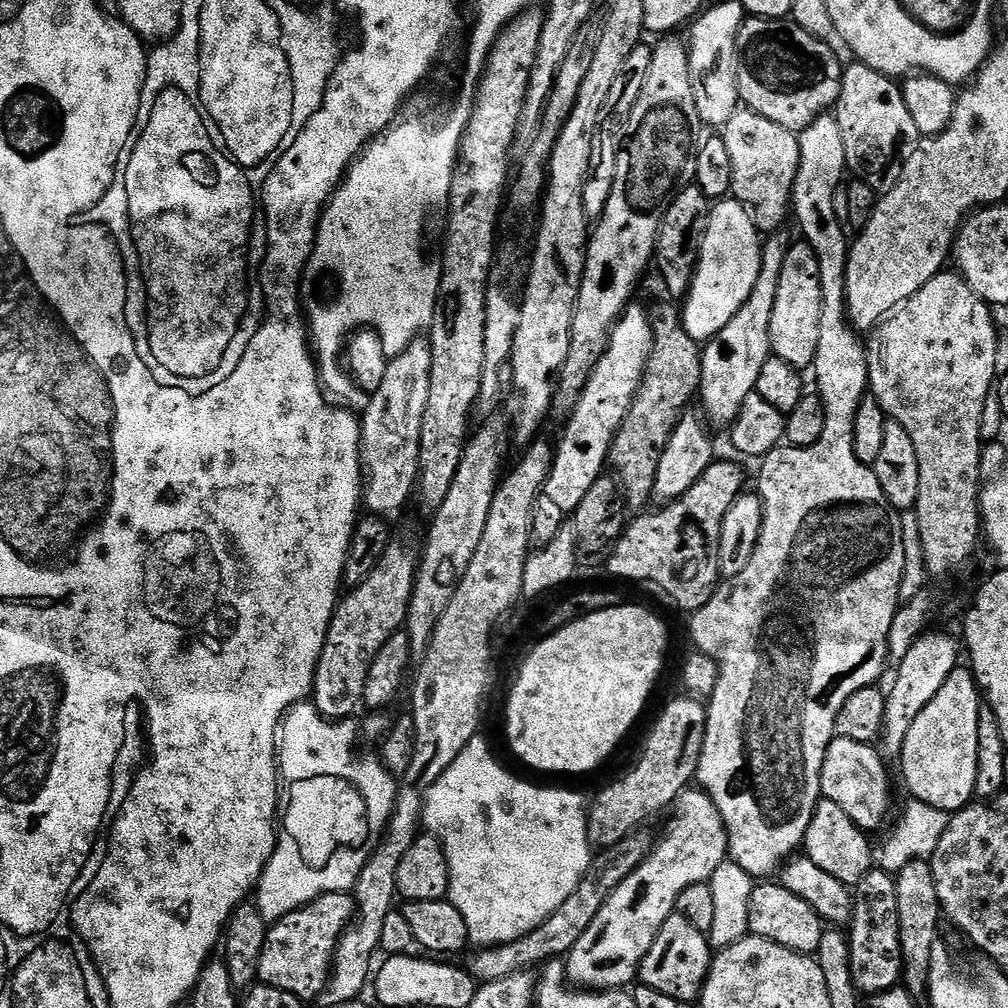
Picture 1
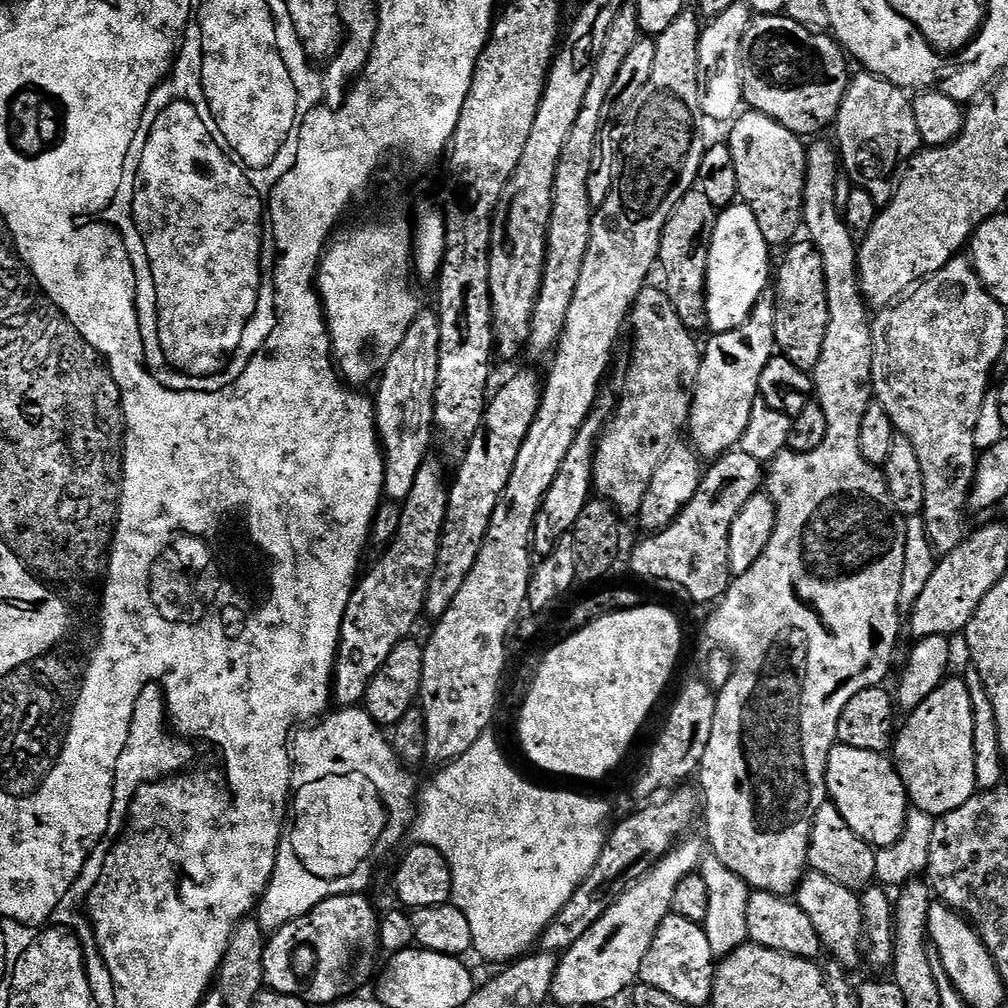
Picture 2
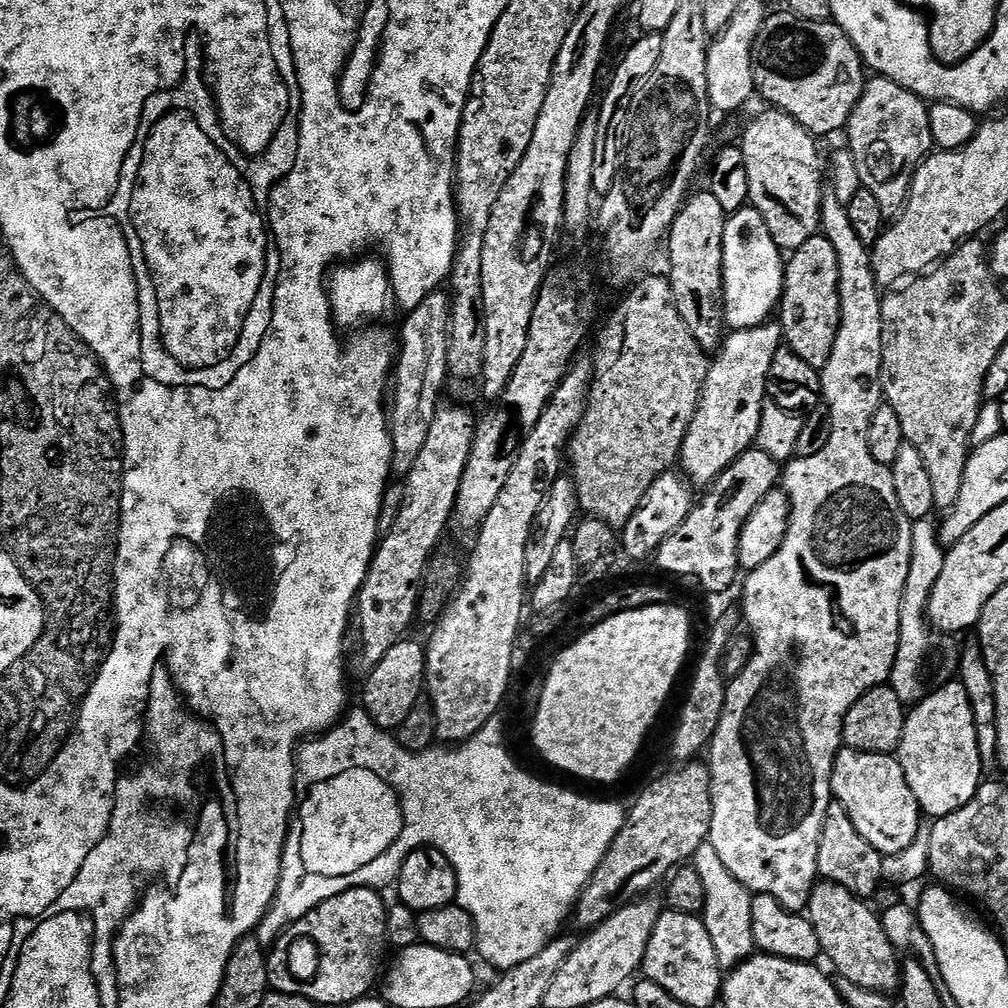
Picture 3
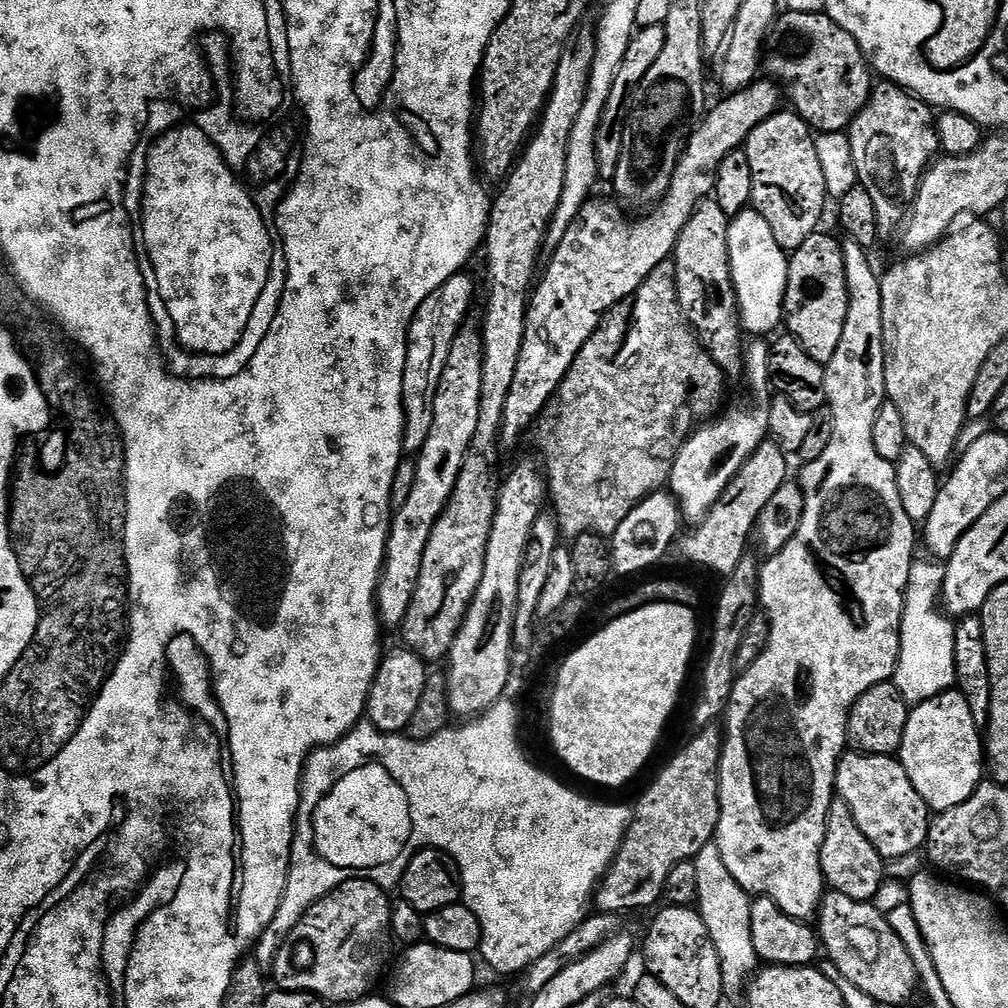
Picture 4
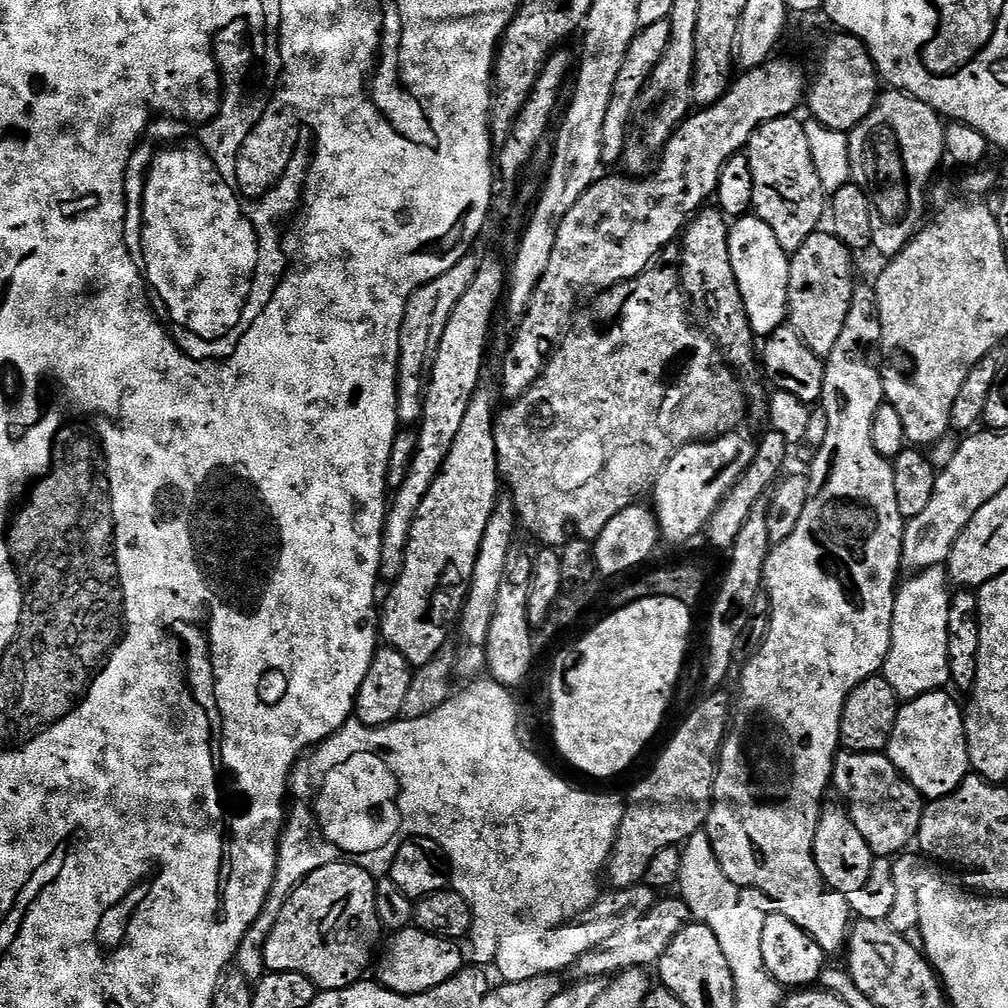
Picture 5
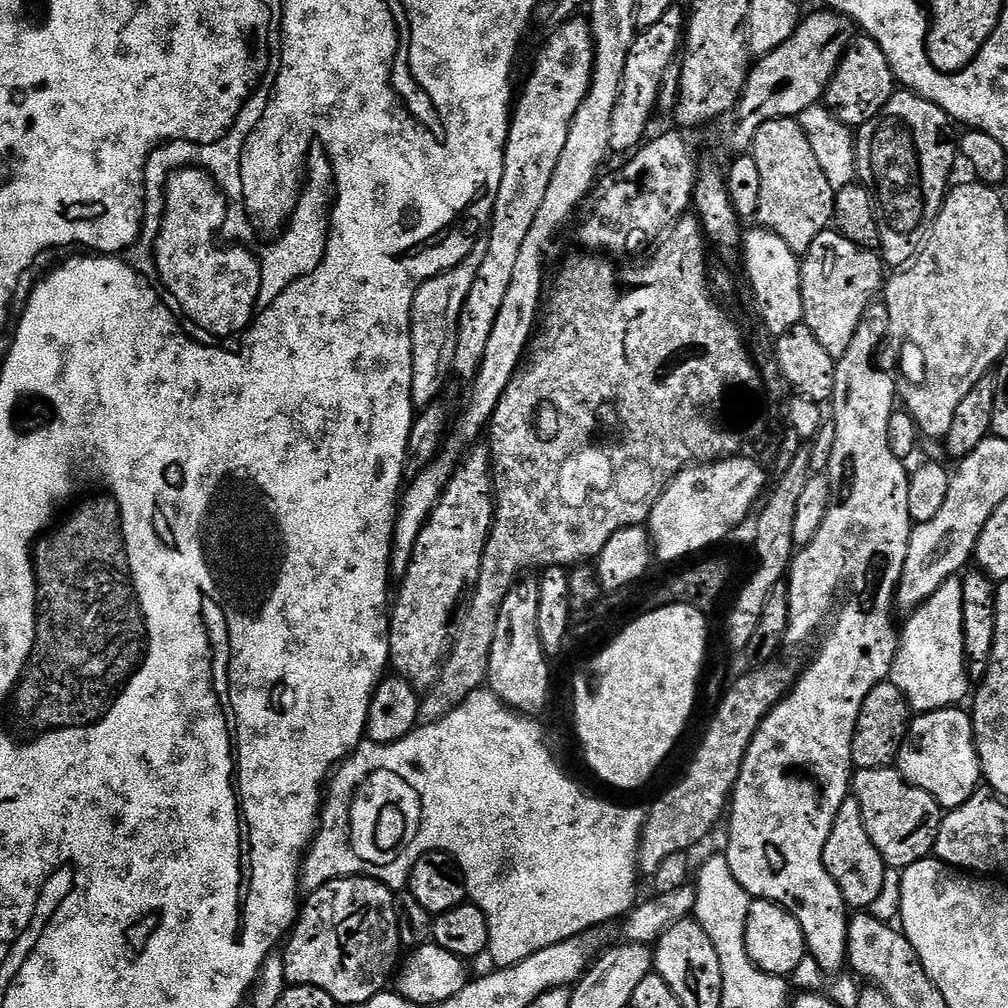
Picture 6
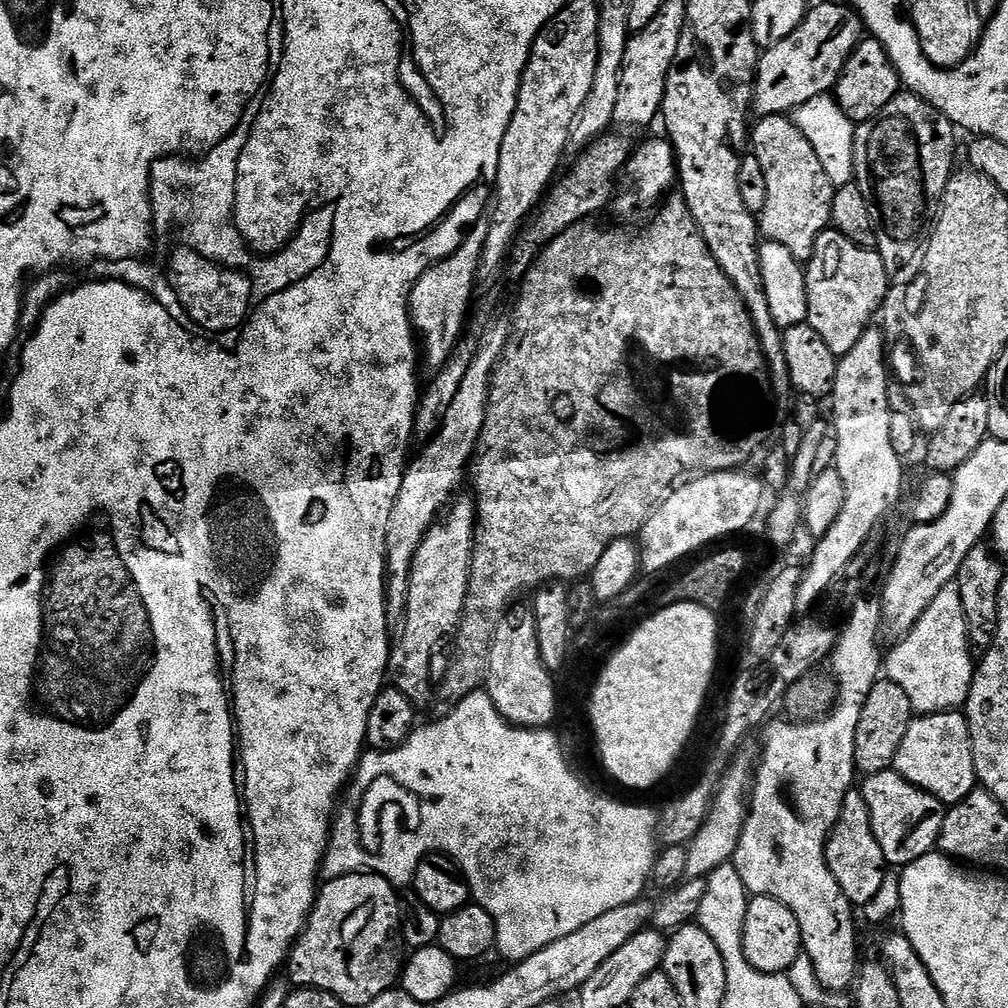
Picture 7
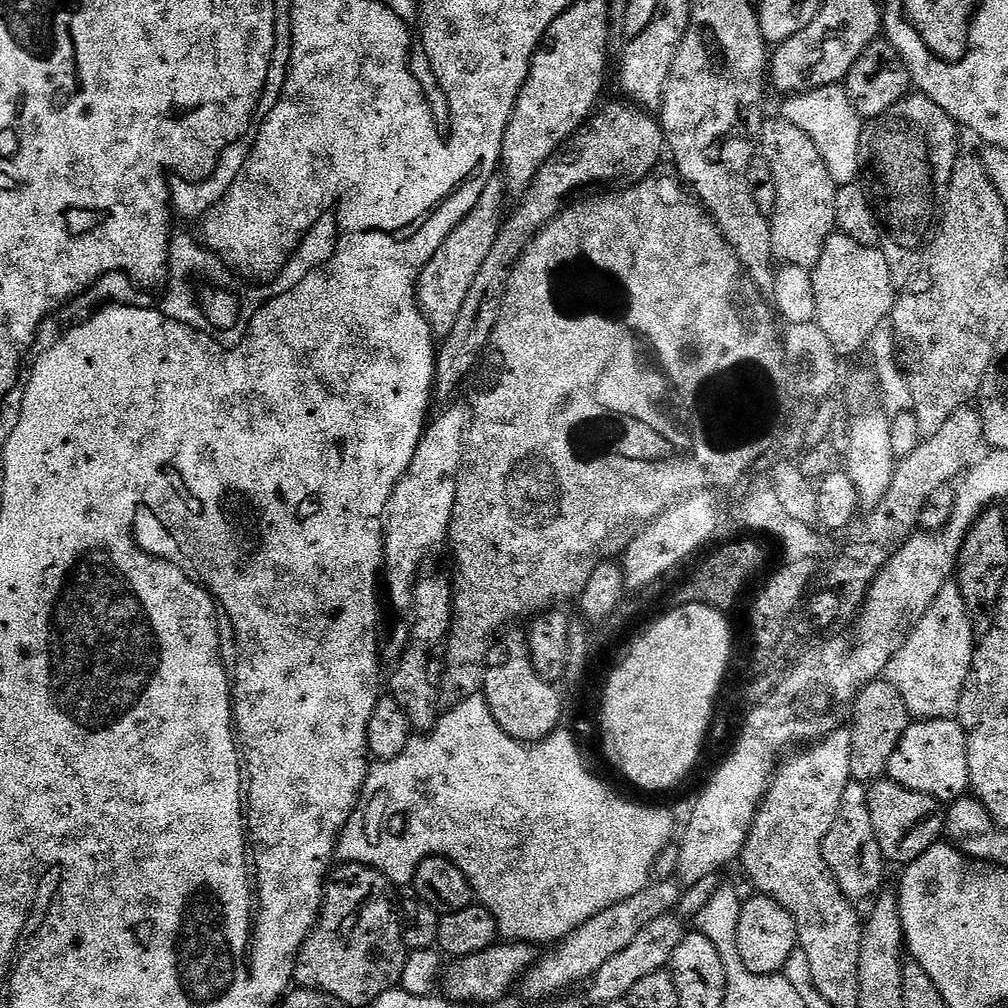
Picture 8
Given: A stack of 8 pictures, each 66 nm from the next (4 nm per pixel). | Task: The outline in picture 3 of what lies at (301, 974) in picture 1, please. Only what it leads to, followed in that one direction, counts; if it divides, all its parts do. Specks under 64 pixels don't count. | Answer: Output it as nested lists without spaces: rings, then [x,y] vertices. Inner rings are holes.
[[[346,888],[325,898],[297,924],[291,924],[272,945],[269,977],[289,979],[287,992],[304,996],[316,1006],[350,1006],[356,1000],[365,999],[375,984],[377,987],[385,963],[384,951],[390,948],[386,934],[388,908],[380,896],[383,895],[375,888]],[[304,975],[308,977],[300,984],[296,976]]]

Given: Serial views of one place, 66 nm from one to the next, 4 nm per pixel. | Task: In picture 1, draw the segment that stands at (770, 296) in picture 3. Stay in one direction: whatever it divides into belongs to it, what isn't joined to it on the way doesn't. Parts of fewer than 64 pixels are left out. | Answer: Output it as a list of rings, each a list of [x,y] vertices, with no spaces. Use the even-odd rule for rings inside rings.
[[[725,198],[715,205],[708,213],[708,225],[704,236],[700,240],[700,257],[696,259],[696,272],[692,276],[692,287],[688,289],[687,299],[682,304],[682,319],[686,334],[697,342],[713,340],[742,310],[742,306],[750,298],[750,290],[754,290],[754,282],[758,282],[758,274],[762,266],[762,234],[754,226],[748,211],[743,208],[734,198]]]

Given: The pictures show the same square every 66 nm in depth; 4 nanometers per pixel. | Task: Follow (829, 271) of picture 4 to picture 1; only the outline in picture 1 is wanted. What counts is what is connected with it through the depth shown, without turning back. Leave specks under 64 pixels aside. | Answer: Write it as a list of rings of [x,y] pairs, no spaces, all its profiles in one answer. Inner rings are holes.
[[[807,242],[793,243],[786,254],[786,262],[782,262],[782,278],[778,278],[778,299],[774,302],[774,315],[770,318],[770,342],[772,343],[772,355],[782,358],[782,362],[790,362],[790,366],[801,370],[811,369],[816,363],[816,355],[818,354],[818,330],[822,326],[822,274],[818,270],[818,254],[814,254],[814,250]]]

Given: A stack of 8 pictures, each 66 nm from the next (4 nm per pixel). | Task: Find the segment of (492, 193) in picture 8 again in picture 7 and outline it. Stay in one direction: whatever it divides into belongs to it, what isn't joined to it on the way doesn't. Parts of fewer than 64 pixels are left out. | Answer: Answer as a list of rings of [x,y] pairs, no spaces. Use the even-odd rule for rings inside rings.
[[[481,222],[473,224],[468,230],[468,235],[464,237],[464,241],[460,243],[460,248],[454,250],[454,254],[450,254],[445,260],[439,260],[436,264],[432,264],[418,278],[418,282],[412,287],[412,293],[408,299],[408,314],[412,318],[412,327],[418,333],[419,339],[422,341],[422,360],[431,366],[439,366],[447,362],[451,358],[452,352],[456,349],[456,345],[462,339],[464,328],[464,315],[468,312],[468,303],[472,300],[472,291],[478,285],[478,277],[480,275],[480,259],[482,258],[482,250],[486,246],[486,230],[487,223]]]

